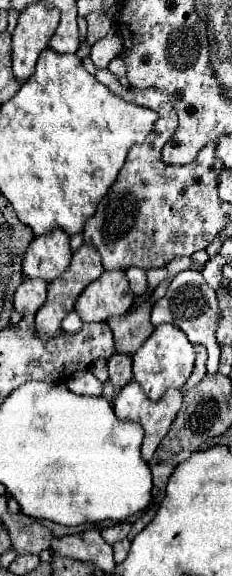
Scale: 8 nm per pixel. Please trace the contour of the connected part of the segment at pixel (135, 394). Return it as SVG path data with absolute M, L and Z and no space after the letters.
M130 381L126 387L120 389L120 393L114 399L114 413L118 419L122 421L134 421L140 423L144 427L144 443L142 443L142 459L150 461L158 443L164 439L164 435L168 433L178 409L182 405L182 391L178 389L168 389L166 395L160 401L148 401L146 393L142 391L140 385L136 385L136 381Z

